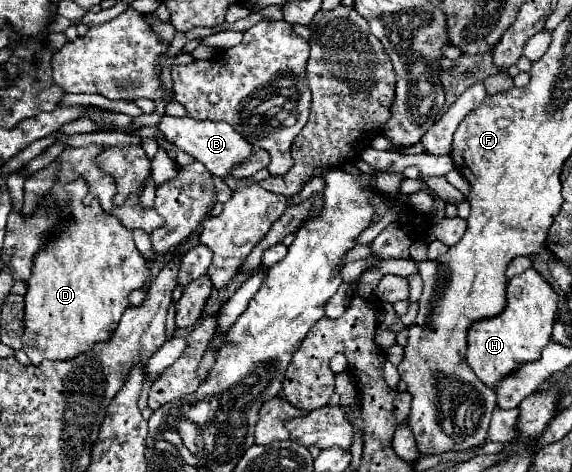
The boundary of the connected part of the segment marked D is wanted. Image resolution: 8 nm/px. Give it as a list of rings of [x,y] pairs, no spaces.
[[[83,179],[71,181],[65,185],[69,201],[57,211],[59,221],[55,229],[49,231],[47,241],[43,241],[41,249],[33,257],[33,269],[27,283],[25,293],[25,331],[23,331],[23,351],[29,355],[33,363],[41,363],[45,359],[65,361],[91,349],[97,341],[105,341],[109,333],[117,327],[121,313],[129,307],[127,295],[133,289],[139,289],[149,279],[149,265],[145,257],[133,243],[133,233],[117,221],[117,217],[101,211],[101,205],[91,201],[85,205],[83,199],[89,193],[89,185]]]

